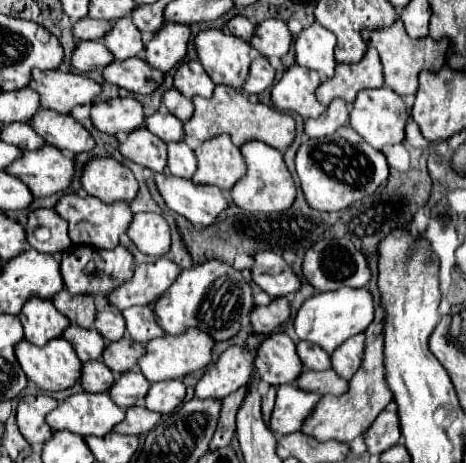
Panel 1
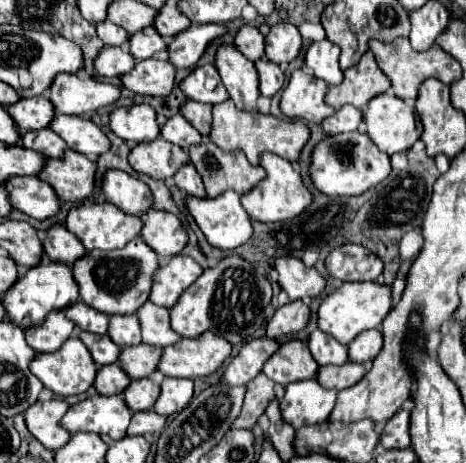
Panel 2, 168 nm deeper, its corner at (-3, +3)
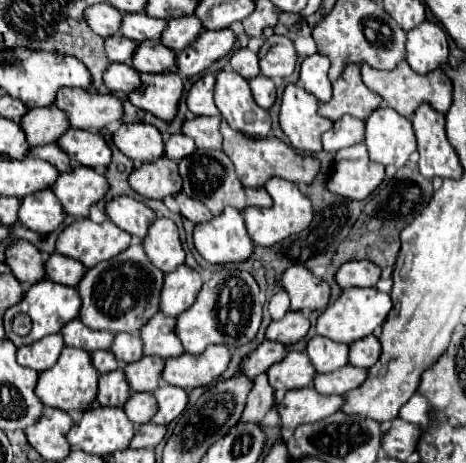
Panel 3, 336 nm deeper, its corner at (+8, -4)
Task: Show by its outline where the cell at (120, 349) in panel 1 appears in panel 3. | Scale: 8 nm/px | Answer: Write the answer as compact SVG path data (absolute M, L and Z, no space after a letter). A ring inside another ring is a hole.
M144 356L140 362L130 362L124 366L124 374L134 392L150 392L158 388L158 378L164 368L164 360L158 356Z

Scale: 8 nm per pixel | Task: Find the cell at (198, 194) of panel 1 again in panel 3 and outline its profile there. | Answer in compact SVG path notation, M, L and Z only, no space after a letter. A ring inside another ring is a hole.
M226 206L220 216L214 216L212 220L200 222L200 226L194 226L194 246L200 252L200 256L210 264L242 262L252 254L252 238L246 232L240 210L232 206Z

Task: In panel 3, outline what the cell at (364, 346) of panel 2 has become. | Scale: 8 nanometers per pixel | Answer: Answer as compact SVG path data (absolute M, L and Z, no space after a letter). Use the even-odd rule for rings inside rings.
M370 334L368 338L362 338L360 342L350 344L350 364L358 366L358 368L370 368L380 356L380 342L374 334Z

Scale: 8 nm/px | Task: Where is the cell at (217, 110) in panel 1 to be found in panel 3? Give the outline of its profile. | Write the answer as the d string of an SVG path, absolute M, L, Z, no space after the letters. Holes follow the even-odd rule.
M222 120L220 124L220 132L222 132L222 152L228 154L228 158L232 160L234 168L236 168L236 176L240 178L240 182L244 182L244 186L250 188L260 188L264 186L264 182L272 176L280 176L288 182L304 182L310 184L312 178L316 176L320 162L318 158L310 156L310 154L300 154L298 150L294 150L290 144L270 136L270 138L250 138L246 134L240 134L236 130L232 130L228 126L228 122Z

